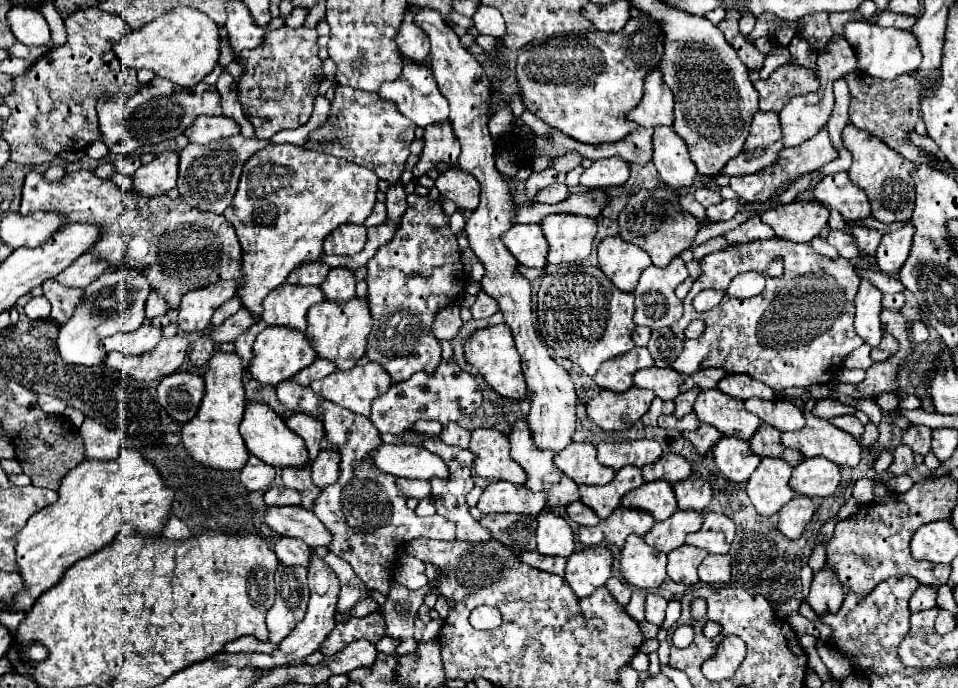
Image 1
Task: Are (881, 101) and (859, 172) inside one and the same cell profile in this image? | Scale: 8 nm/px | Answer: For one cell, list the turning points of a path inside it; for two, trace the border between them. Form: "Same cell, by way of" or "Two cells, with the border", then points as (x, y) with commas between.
Two cells, with the border (850, 123), (856, 124), (857, 128), (862, 128), (872, 133), (879, 140), (883, 140), (889, 148), (904, 156), (904, 159), (918, 165)

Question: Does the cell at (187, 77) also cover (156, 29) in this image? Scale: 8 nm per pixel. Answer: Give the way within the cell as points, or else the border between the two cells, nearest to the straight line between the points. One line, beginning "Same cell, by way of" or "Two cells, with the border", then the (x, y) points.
Same cell, by way of (170, 53)

